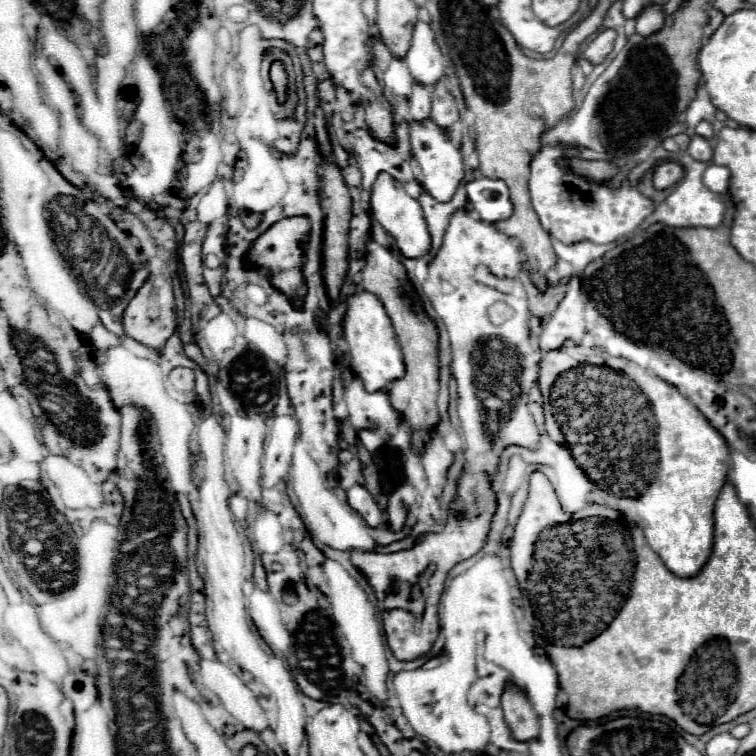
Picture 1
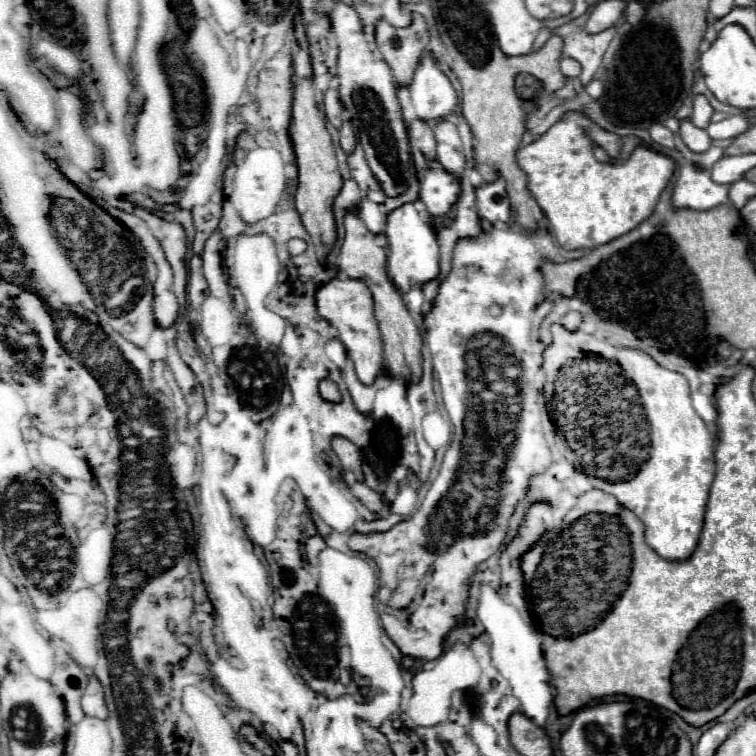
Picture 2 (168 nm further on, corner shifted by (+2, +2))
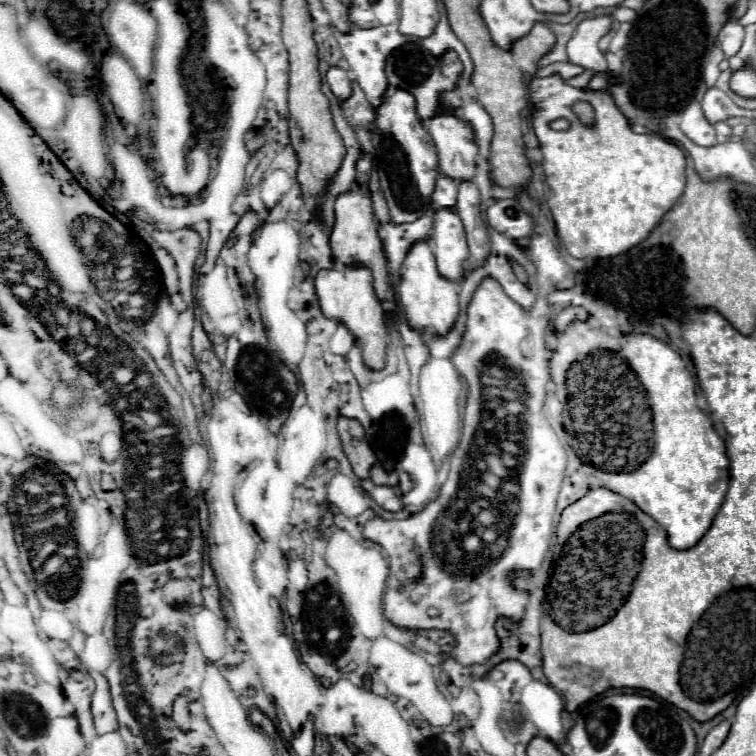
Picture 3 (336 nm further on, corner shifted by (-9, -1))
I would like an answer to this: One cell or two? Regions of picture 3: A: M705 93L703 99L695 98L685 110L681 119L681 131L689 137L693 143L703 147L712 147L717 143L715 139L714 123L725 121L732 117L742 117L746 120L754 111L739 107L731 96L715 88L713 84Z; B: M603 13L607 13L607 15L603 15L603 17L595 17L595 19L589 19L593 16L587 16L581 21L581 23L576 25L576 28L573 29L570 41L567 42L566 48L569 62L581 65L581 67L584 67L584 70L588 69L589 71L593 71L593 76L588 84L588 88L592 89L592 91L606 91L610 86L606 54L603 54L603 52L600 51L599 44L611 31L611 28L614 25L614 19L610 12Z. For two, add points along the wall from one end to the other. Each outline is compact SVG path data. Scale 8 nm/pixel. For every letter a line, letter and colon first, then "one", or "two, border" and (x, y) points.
A: two, border (699, 99), (702, 113), (712, 124)
B: one

